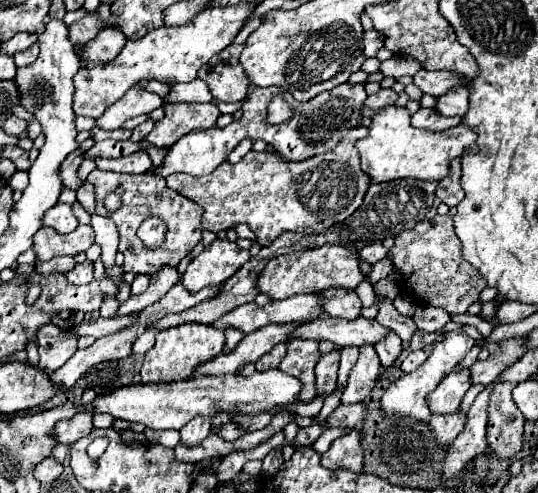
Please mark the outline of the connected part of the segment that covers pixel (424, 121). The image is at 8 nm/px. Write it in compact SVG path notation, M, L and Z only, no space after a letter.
M418 109L412 115L412 125L420 127L420 129L428 129L428 131L446 131L450 127L456 127L458 123L462 123L460 117L440 117L440 113L436 113L436 109Z

